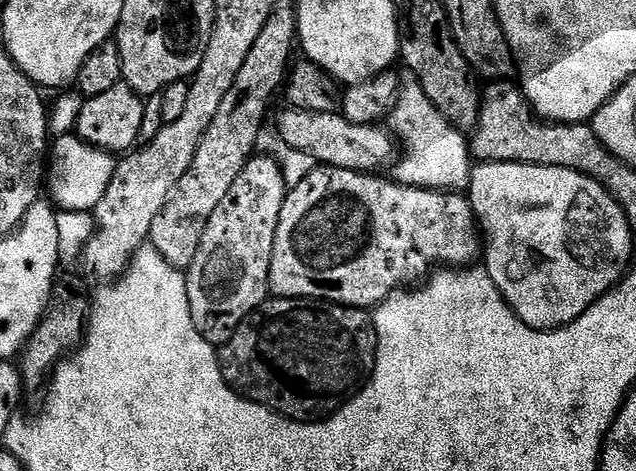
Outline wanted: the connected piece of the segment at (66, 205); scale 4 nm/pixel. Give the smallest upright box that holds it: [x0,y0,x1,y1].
[46,133,117,212]

